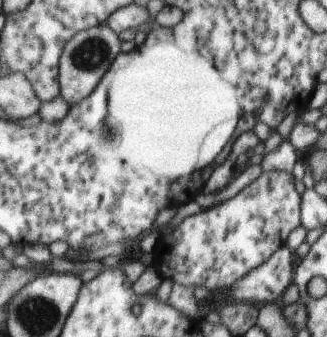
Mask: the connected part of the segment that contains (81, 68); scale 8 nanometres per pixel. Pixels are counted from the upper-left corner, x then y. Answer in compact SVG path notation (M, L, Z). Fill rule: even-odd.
M107 23L82 30L67 42L60 62L60 86L61 96L70 107L82 102L96 90L96 86L112 68L112 63L117 60L120 53L122 40Z

